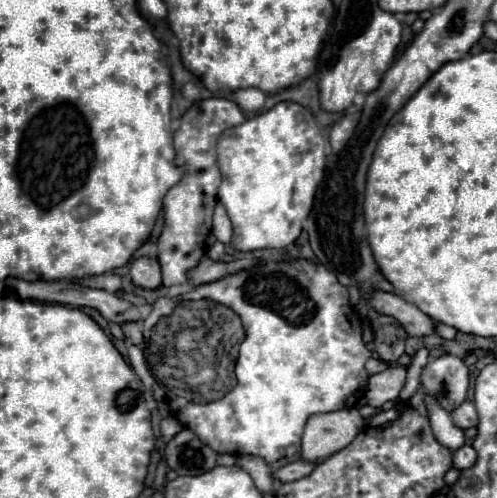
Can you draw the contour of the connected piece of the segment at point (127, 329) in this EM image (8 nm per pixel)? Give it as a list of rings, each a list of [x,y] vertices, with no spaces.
[[[125,322],[121,326],[123,326],[123,332],[125,332],[125,338],[131,344],[135,344],[135,346],[143,344],[143,324],[141,322]]]

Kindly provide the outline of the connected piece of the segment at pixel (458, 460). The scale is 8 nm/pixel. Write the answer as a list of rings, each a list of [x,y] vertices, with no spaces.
[[[461,446],[457,452],[453,452],[453,468],[457,470],[465,470],[465,468],[471,468],[473,462],[477,460],[477,454],[473,450],[473,446]]]

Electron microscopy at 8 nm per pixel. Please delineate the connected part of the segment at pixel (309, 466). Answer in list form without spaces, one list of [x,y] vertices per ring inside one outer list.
[[[295,460],[295,462],[291,462],[291,464],[287,464],[287,466],[279,468],[279,470],[275,470],[273,476],[275,476],[277,480],[281,480],[281,482],[293,482],[293,480],[299,480],[299,478],[307,476],[315,466],[317,466],[317,462]]]

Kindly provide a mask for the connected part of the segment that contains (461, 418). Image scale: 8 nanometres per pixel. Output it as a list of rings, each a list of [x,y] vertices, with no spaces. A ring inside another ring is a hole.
[[[465,400],[459,408],[455,408],[455,410],[451,412],[451,416],[453,416],[455,426],[459,426],[459,428],[463,428],[463,430],[477,424],[477,410],[475,410],[473,402],[469,402],[469,400]]]

